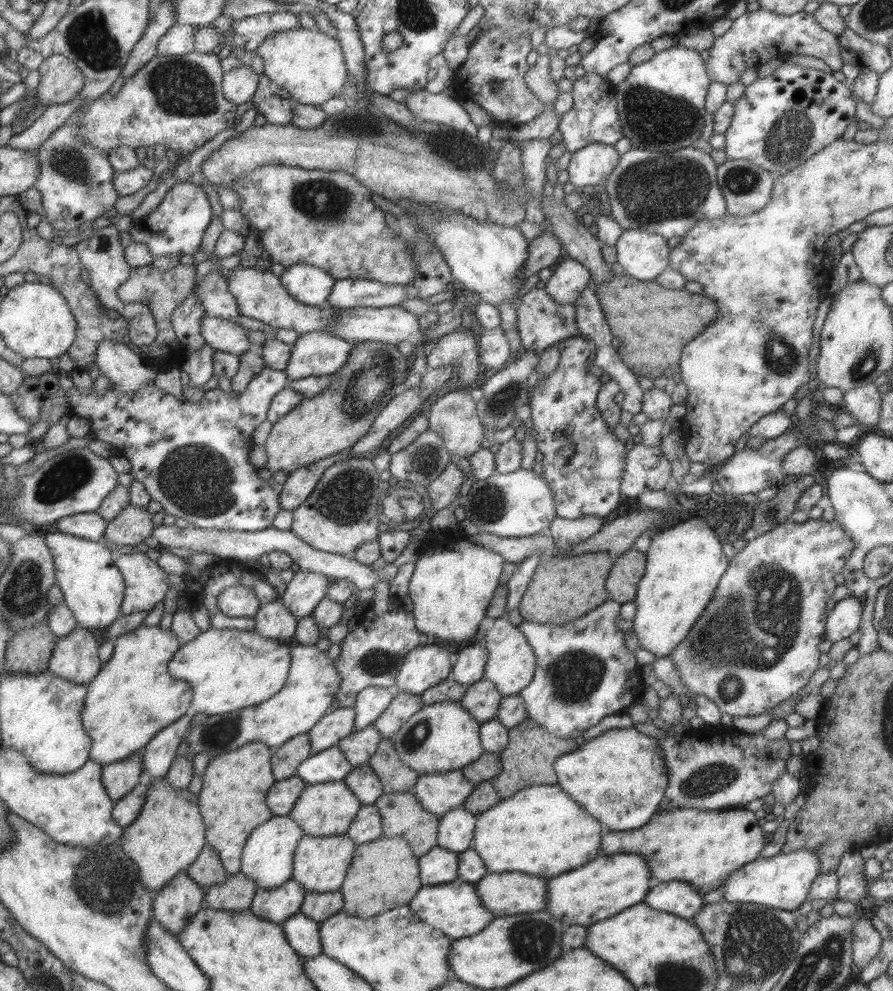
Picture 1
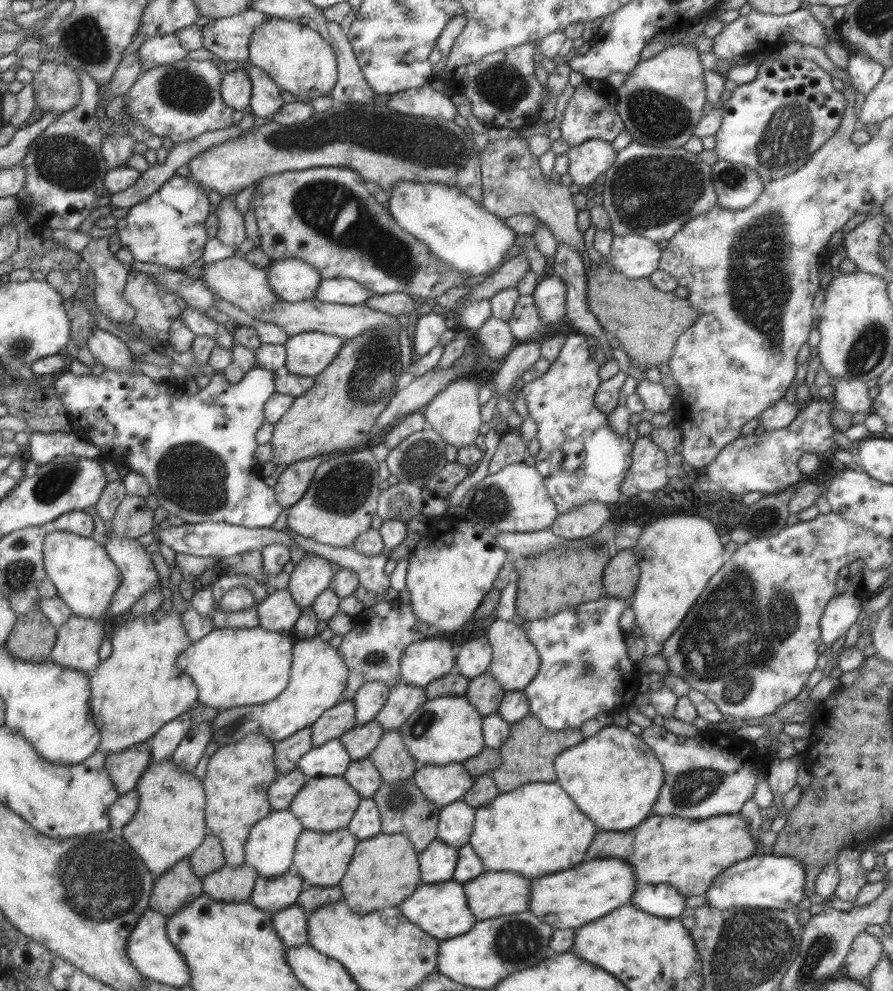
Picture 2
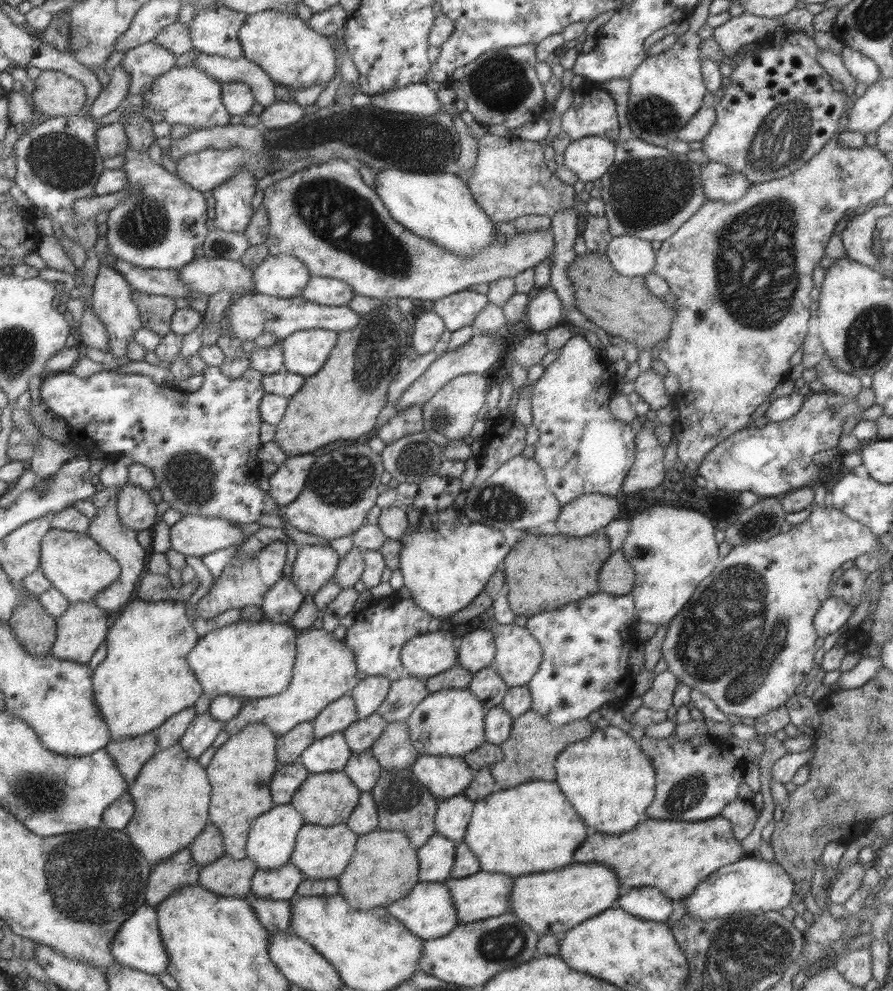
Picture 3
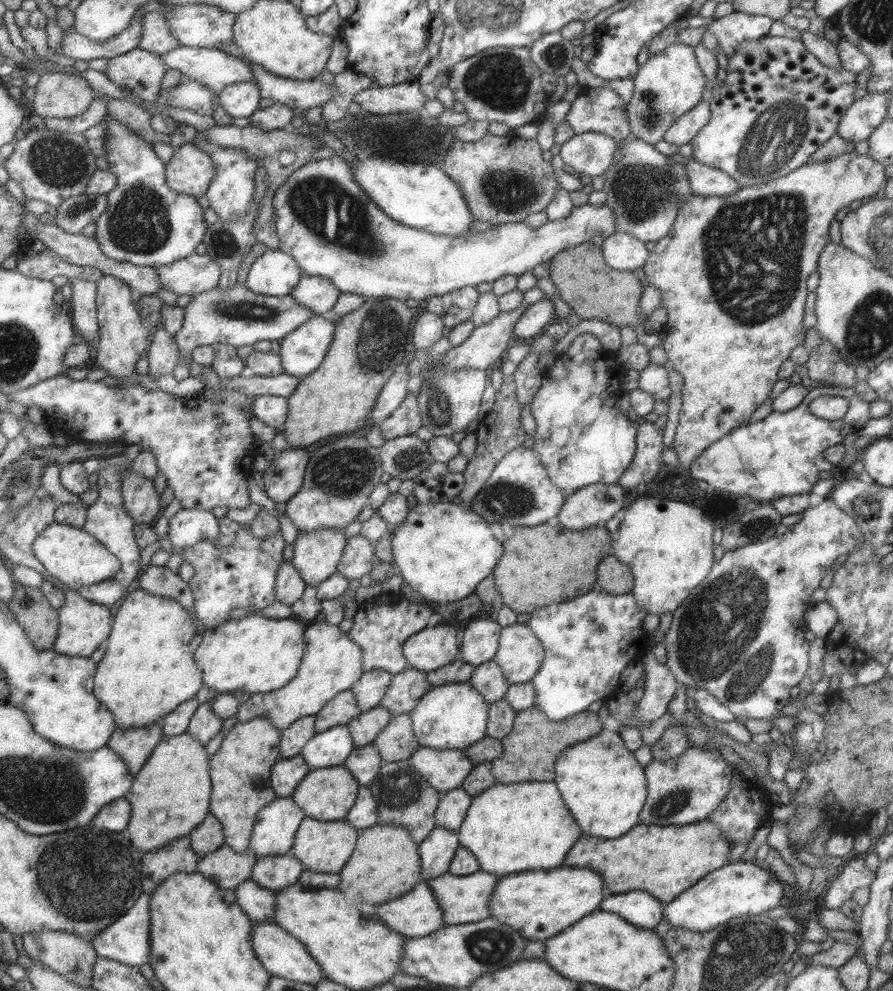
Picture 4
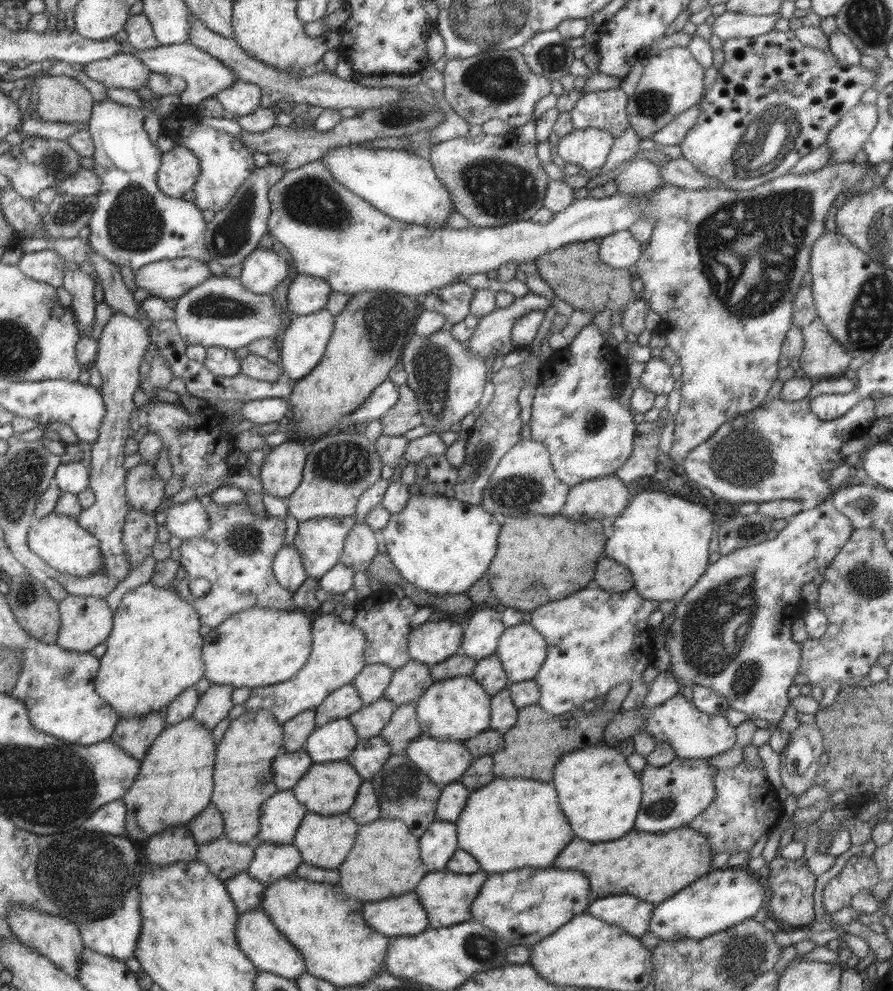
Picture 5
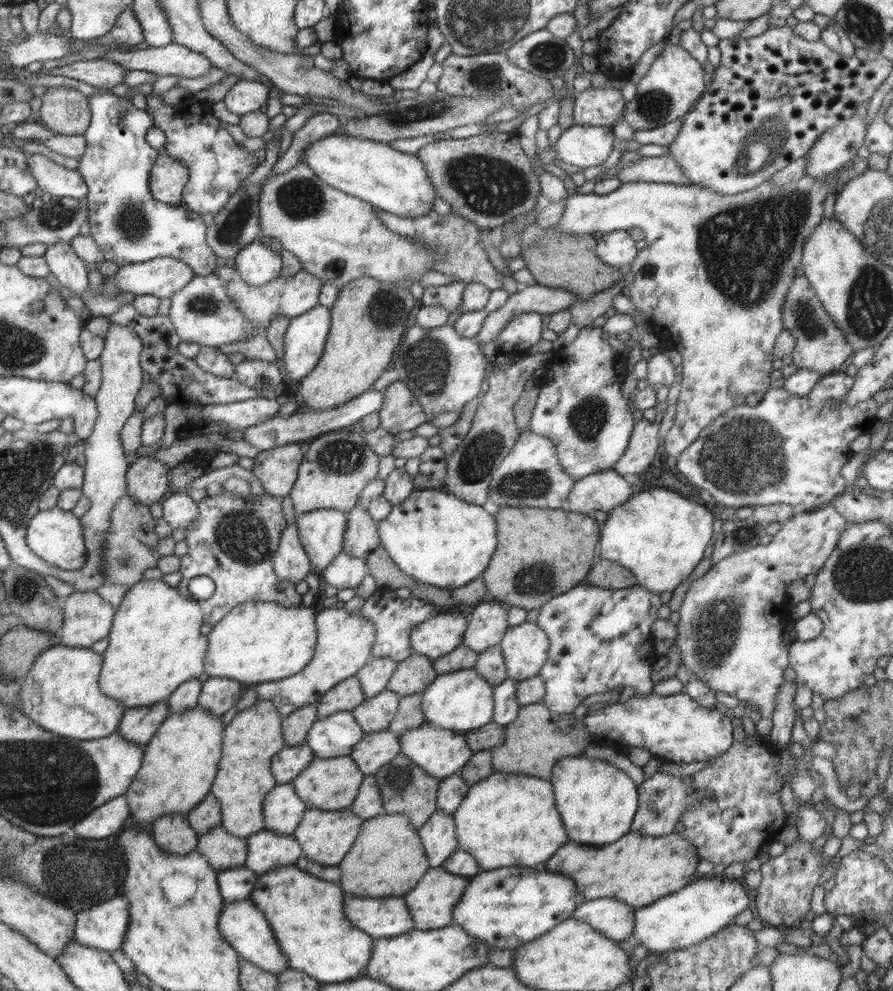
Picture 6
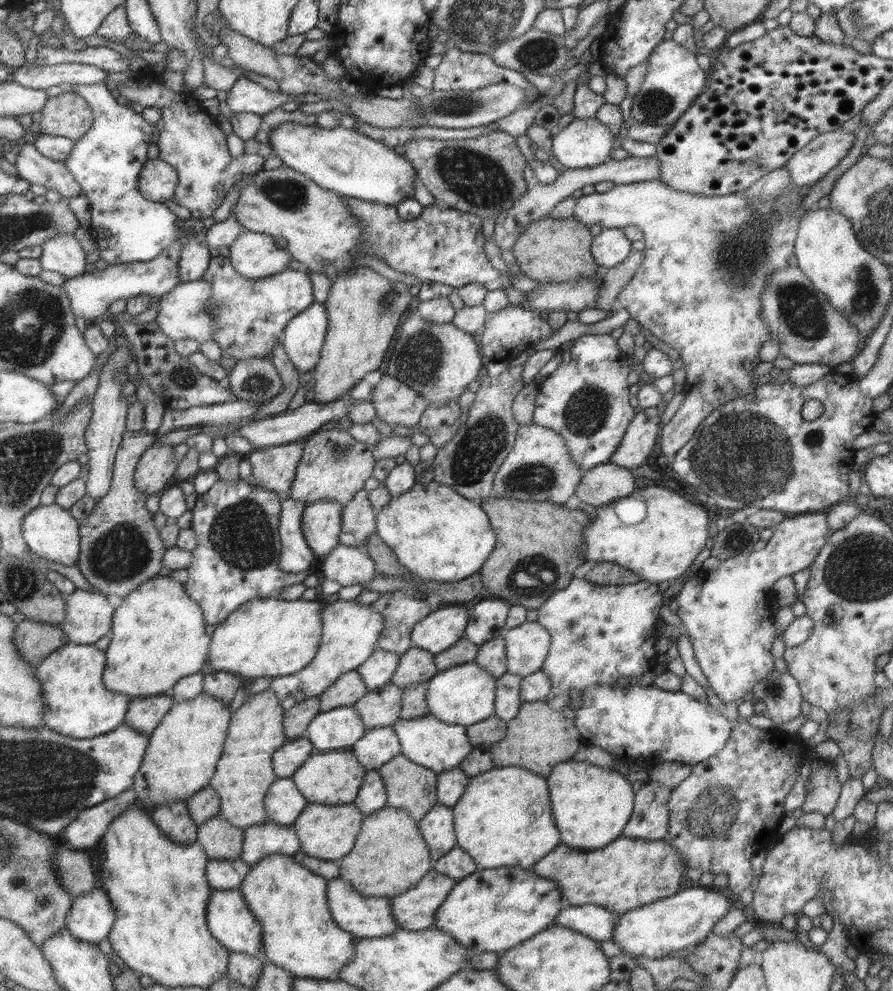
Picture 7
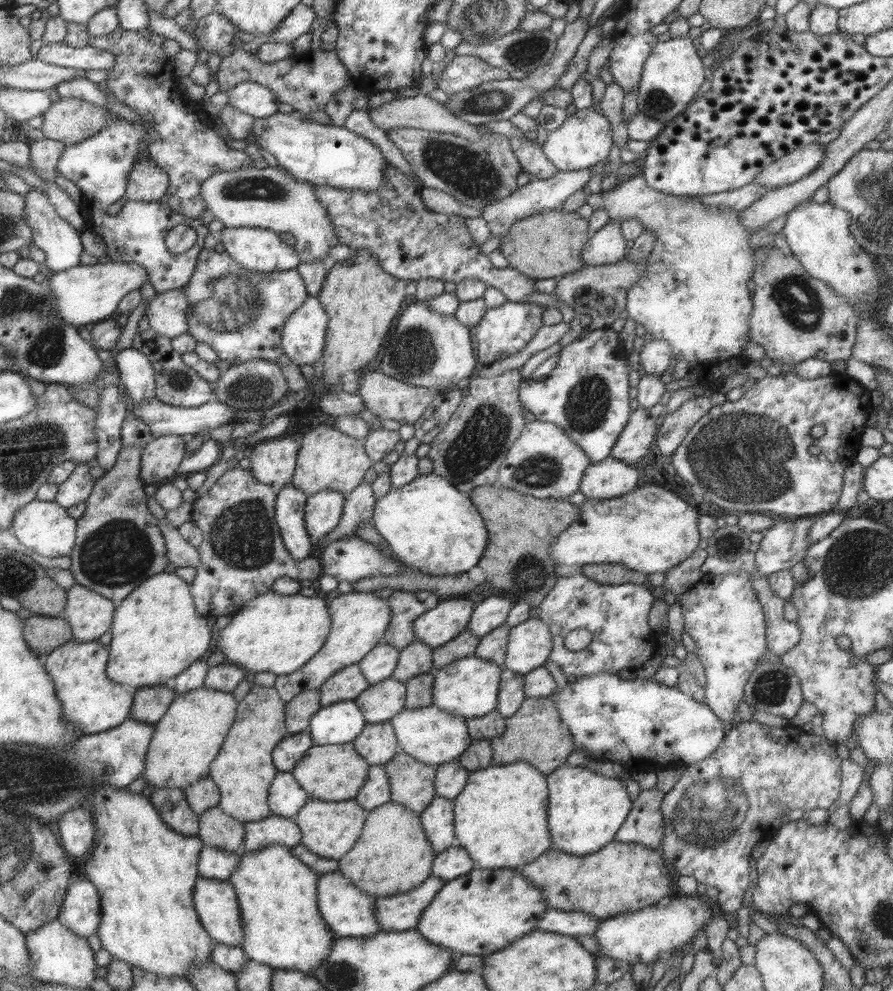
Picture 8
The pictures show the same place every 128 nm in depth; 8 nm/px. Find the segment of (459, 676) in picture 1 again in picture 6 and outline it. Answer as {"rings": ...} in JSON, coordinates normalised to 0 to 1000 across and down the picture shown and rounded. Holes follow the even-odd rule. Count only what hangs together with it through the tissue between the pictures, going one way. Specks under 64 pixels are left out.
{"rings":[[[554,606],[532,610],[527,626],[522,630],[517,650],[534,659],[559,650],[569,634],[567,618],[568,614]]]}

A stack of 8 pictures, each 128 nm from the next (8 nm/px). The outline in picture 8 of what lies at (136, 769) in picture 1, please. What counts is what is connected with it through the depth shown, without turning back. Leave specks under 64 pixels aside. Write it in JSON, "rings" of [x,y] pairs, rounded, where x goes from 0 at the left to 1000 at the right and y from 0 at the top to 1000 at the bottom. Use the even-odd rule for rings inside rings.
{"rings":[[[189,689],[153,695],[148,703],[147,724],[172,732],[197,702]]]}

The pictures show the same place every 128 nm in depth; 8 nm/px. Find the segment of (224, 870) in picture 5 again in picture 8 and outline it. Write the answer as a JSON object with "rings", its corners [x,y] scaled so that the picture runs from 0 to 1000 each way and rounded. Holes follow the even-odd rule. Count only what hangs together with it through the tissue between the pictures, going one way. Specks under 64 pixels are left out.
{"rings":[[[239,813],[222,822],[223,834],[221,845],[226,852],[241,854],[254,860],[273,861],[273,830],[259,825],[247,815]]]}

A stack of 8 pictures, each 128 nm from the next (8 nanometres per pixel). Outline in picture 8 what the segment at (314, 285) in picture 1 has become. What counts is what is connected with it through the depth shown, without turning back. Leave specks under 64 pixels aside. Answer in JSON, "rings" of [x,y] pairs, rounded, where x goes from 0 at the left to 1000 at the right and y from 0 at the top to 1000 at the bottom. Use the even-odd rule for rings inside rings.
{"rings":[[[250,230],[245,235],[245,243],[251,253],[268,268],[288,275],[300,275],[306,272],[326,272],[336,264],[330,250],[315,244],[310,235],[288,230]]]}

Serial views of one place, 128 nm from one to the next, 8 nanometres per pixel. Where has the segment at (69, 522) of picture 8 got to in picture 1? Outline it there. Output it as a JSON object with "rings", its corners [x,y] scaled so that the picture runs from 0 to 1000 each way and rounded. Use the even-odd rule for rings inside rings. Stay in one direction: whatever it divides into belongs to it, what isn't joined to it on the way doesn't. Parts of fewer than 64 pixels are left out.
{"rings":[[[57,533],[49,537],[49,548],[57,556],[62,575],[62,590],[71,599],[72,609],[82,619],[83,626],[90,634],[96,636],[120,635],[135,622],[133,614],[138,606],[140,591],[139,584],[128,571],[128,557],[118,552],[115,547],[104,547],[95,543],[86,543],[80,539],[66,537]]]}

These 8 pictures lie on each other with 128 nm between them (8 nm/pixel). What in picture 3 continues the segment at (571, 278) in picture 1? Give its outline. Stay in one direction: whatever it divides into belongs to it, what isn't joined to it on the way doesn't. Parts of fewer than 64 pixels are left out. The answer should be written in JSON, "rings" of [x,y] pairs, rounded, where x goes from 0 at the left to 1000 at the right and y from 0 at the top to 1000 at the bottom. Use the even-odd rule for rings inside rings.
{"rings":[[[615,289],[600,292],[592,302],[589,317],[590,330],[597,335],[610,335],[629,327],[629,305]]]}

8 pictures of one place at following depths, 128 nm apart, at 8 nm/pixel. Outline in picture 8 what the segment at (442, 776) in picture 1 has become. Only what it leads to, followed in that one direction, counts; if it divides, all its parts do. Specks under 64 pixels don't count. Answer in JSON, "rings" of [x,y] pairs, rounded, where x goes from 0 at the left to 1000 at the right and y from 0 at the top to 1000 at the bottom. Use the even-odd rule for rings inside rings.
{"rings":[[[486,711],[465,715],[451,714],[449,718],[440,723],[437,731],[448,757],[474,771],[492,773],[496,769],[512,767],[514,761],[518,761],[529,748],[523,739],[521,725],[505,723]]]}

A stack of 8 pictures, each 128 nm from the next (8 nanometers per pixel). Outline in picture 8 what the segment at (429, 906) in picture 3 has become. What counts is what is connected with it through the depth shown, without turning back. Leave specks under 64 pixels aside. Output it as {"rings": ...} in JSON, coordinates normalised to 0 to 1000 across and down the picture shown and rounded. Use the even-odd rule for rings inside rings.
{"rings":[[[378,877],[362,882],[355,881],[355,919],[359,921],[359,928],[377,946],[409,946],[418,945],[427,939],[420,927],[420,905],[402,900],[395,892],[391,892],[386,884]]]}

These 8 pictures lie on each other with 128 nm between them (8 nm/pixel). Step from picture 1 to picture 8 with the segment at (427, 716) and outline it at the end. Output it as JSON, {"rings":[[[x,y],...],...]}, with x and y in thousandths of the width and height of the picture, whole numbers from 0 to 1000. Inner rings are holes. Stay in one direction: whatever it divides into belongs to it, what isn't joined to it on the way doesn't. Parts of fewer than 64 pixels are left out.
{"rings":[[[531,660],[512,664],[503,668],[501,672],[486,676],[483,696],[485,711],[505,723],[516,723],[521,726],[534,725],[555,716],[561,677],[562,675],[557,670],[534,664]]]}

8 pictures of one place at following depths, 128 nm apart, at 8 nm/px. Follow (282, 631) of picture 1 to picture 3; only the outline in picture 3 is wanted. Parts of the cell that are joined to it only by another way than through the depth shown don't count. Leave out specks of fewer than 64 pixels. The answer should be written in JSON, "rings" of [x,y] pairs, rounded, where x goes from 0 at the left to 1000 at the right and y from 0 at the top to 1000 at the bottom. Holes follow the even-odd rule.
{"rings":[[[325,583],[309,586],[293,604],[291,612],[295,626],[303,629],[323,629],[333,618],[339,601],[331,595]]]}

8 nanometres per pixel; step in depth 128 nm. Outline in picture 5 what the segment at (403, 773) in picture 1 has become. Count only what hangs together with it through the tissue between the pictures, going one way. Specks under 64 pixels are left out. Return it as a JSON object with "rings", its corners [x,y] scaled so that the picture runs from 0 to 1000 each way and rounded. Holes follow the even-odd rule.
{"rings":[[[462,709],[442,714],[436,729],[427,736],[424,743],[438,753],[438,762],[452,761],[456,751],[473,740],[465,714]]]}

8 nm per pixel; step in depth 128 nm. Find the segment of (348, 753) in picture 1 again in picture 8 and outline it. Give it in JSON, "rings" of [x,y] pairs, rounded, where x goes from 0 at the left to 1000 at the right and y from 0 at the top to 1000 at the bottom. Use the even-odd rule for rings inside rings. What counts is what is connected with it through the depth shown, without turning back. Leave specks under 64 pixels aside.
{"rings":[[[439,682],[415,690],[396,705],[409,729],[422,731],[440,726],[442,720],[452,714],[455,702],[454,689],[442,686]]]}

